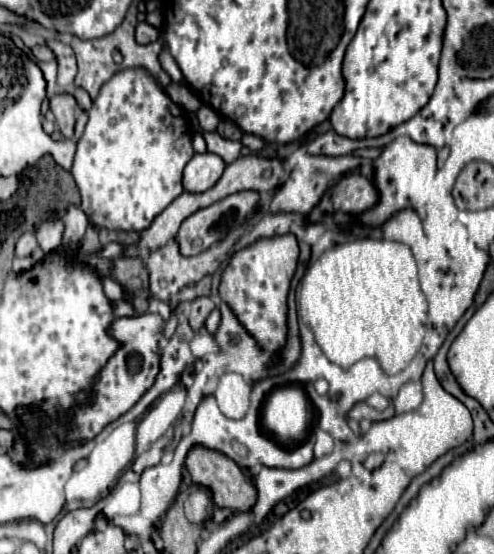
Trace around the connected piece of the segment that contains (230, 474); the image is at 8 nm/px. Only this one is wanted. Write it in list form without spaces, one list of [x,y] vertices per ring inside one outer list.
[[[194,446],[186,456],[186,468],[190,472],[192,482],[208,488],[212,492],[214,504],[220,506],[220,508],[230,508],[230,510],[236,510],[236,512],[248,512],[248,508],[252,508],[252,504],[256,502],[254,484],[250,484],[246,480],[240,466],[232,458],[228,458],[226,454],[222,454],[218,450],[210,450],[210,448],[204,448],[204,446]]]

